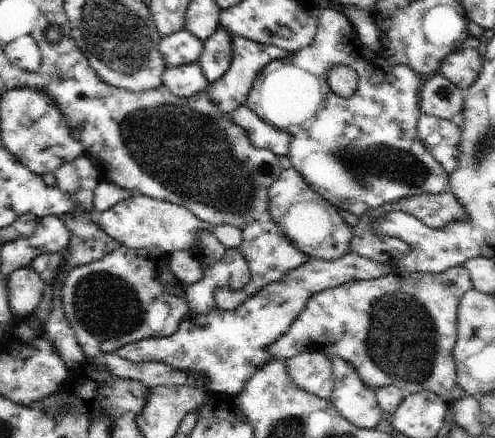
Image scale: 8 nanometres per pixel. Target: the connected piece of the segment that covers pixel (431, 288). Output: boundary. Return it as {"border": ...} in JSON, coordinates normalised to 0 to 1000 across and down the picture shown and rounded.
{"border":[[[921,607],[901,616],[893,623],[871,626],[861,621],[824,623],[814,619],[800,619],[794,626],[772,630],[770,635],[729,642],[709,639],[701,648],[681,653],[681,658],[667,658],[644,667],[644,671],[632,671],[624,685],[620,685],[616,703],[608,710],[608,717],[596,728],[596,735],[588,740],[584,753],[576,758],[560,781],[552,781],[539,799],[547,813],[564,813],[564,817],[592,817],[600,808],[610,804],[644,804],[661,813],[685,813],[689,822],[701,822],[701,831],[709,831],[717,840],[717,849],[725,854],[725,863],[733,868],[737,881],[745,886],[770,886],[786,879],[796,879],[810,890],[820,890],[834,900],[838,895],[863,893],[871,900],[889,902],[903,909],[913,888],[923,884],[921,877],[921,831],[915,813],[915,797],[921,788],[921,737],[923,737],[923,705],[925,694],[931,689],[931,678],[954,658],[954,644],[949,637],[947,616],[939,607]]]}

